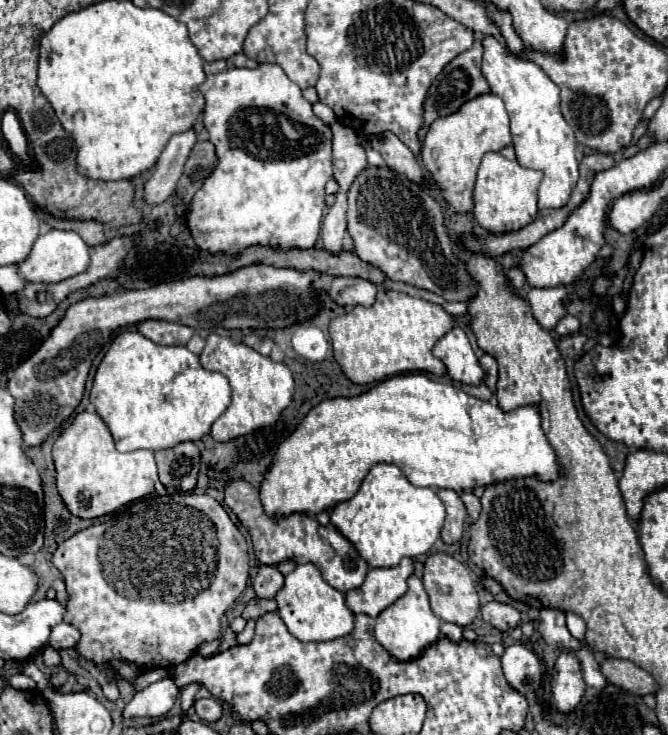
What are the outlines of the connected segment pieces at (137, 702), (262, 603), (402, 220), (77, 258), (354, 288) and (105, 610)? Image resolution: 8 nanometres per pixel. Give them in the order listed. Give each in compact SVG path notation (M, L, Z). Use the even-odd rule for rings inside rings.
M166 678L160 682L154 682L150 686L146 686L144 690L140 690L122 710L124 718L160 718L164 716L176 702L176 692L180 692L176 688L176 684Z
M254 598L246 604L244 612L242 612L242 618L244 620L256 620L260 618L262 614L266 612L276 612L276 602L274 600L260 600L260 598Z
M368 166L358 174L348 192L348 234L354 240L354 252L360 260L380 268L390 280L400 280L416 288L430 290L448 302L466 302L476 292L474 280L466 274L462 258L454 254L456 242L450 240L440 204L418 184L396 176L388 166Z
M48 230L46 234L38 236L30 256L18 268L20 268L22 278L26 278L28 282L62 282L66 278L72 278L84 272L88 262L90 262L88 246L76 232Z
M338 276L332 280L328 296L338 306L372 306L376 300L376 284L362 278L346 278Z
M164 494L164 496L156 496L156 498L142 498L138 502L132 502L126 506L126 510L122 510L120 516L116 516L114 520L106 520L102 524L94 524L86 530L80 530L76 536L64 540L58 550L52 556L54 566L60 570L60 574L64 576L66 582L66 590L70 594L70 600L66 604L66 614L64 614L64 622L76 626L82 632L80 644L76 646L78 652L102 666L108 666L108 660L116 658L116 660L124 660L124 662L134 662L140 664L140 668L154 668L154 666L162 666L162 668L172 668L174 664L186 662L196 648L206 642L206 640L214 640L218 638L220 632L220 618L222 614L230 608L230 604L244 592L246 582L248 582L248 546L244 536L240 534L240 530L236 528L236 524L230 520L230 516L226 514L226 510L208 494Z

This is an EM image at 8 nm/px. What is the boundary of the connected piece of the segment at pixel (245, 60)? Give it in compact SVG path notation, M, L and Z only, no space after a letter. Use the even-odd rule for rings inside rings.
M240 52L240 54L236 54L236 56L232 56L232 58L228 60L228 66L230 66L230 68L256 68L258 62Z

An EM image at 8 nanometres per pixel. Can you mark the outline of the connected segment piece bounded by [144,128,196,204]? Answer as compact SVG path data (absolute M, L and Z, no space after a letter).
M190 128L186 132L174 134L166 148L162 150L152 178L146 182L146 200L150 204L160 204L164 202L176 188L176 182L182 176L184 162L196 142L196 130Z

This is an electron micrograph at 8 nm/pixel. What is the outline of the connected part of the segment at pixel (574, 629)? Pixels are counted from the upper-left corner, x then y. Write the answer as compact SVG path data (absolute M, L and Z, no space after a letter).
M568 612L568 614L566 614L566 626L568 626L568 630L570 630L570 634L572 634L574 638L578 638L578 640L584 640L586 624L584 624L584 620L582 620L578 614L572 614L572 612Z

